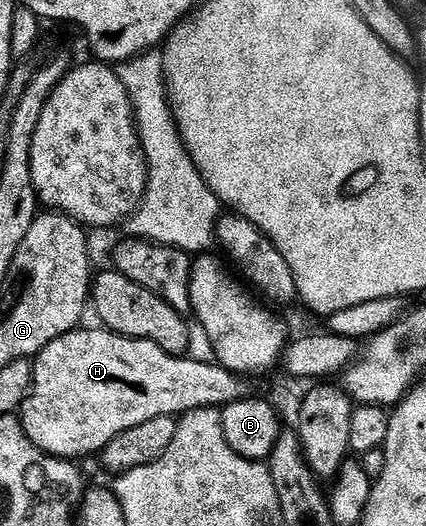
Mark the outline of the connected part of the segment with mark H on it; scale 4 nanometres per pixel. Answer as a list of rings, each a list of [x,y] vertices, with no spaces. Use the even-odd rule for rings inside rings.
[[[96,326],[97,328],[85,327],[78,327],[75,332],[68,332],[59,338],[55,338],[55,342],[51,342],[46,346],[33,360],[33,387],[29,389],[29,396],[19,409],[19,419],[23,435],[31,438],[33,447],[43,450],[48,456],[60,456],[62,460],[76,461],[78,459],[77,456],[89,456],[92,452],[93,455],[99,454],[116,436],[131,430],[131,426],[139,426],[143,422],[151,422],[151,418],[159,418],[160,416],[177,418],[186,412],[199,410],[200,408],[221,410],[226,405],[235,403],[237,400],[246,399],[250,395],[248,386],[241,381],[244,379],[238,373],[222,368],[216,362],[208,364],[205,360],[189,360],[190,358],[185,356],[173,356],[171,353],[163,351],[158,344],[150,340],[132,340],[130,336],[120,336],[119,333],[110,332],[101,326]]]

